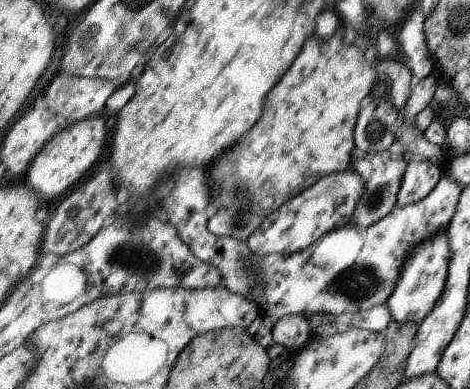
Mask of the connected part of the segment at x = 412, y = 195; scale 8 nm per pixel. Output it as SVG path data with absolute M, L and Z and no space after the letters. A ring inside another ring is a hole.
M412 158L410 167L406 168L401 190L398 192L399 207L418 203L429 196L441 180L441 170L426 160Z

